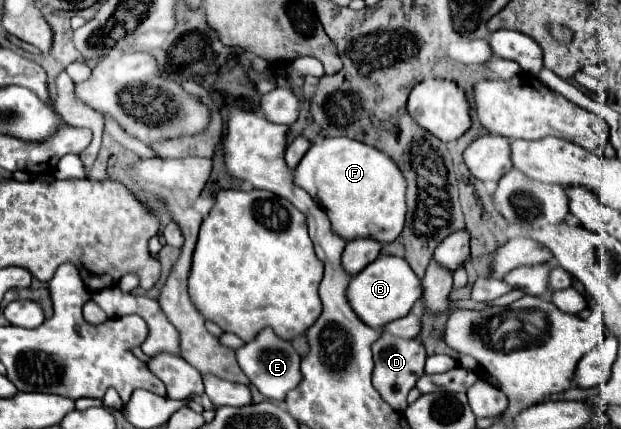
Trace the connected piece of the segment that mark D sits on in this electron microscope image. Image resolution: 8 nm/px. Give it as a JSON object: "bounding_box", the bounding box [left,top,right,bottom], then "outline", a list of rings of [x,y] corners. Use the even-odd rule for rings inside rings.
{"bounding_box":[373,334,425,412],"outline":[[[381,334],[381,338],[373,344],[373,386],[381,394],[381,398],[397,412],[403,412],[407,408],[407,394],[417,384],[417,380],[423,376],[425,366],[425,348],[419,340],[399,340],[395,336]]]}

